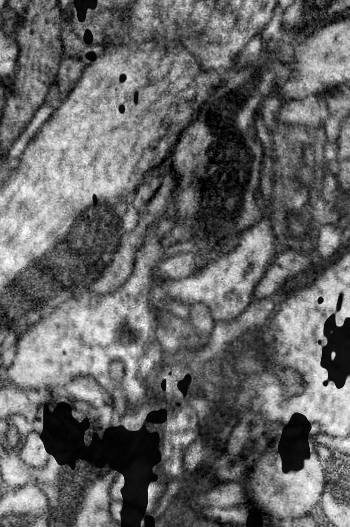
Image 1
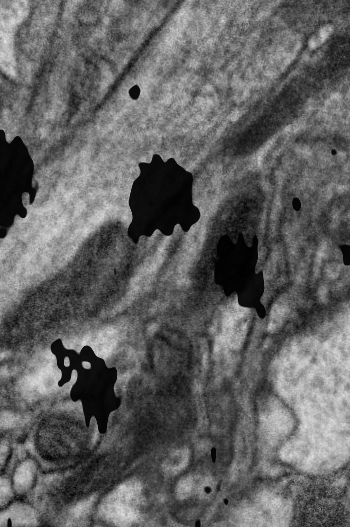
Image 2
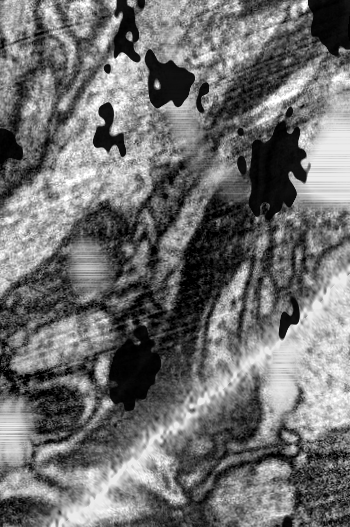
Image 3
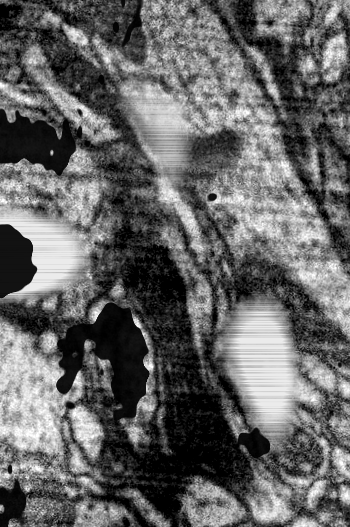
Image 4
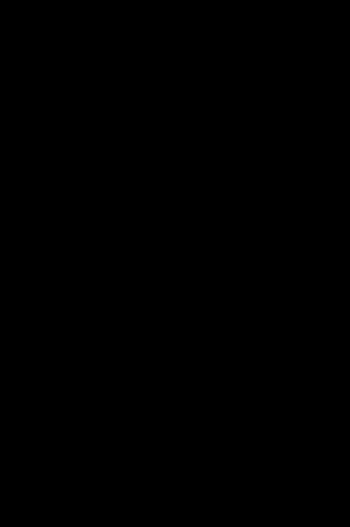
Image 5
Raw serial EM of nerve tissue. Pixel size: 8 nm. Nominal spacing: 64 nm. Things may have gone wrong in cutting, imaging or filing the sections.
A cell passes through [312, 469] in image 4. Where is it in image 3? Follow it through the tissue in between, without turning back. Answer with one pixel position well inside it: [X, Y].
[59, 405]

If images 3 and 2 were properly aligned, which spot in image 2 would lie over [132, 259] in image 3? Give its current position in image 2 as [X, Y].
[143, 280]

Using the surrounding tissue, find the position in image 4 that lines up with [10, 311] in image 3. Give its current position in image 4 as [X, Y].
[340, 349]

